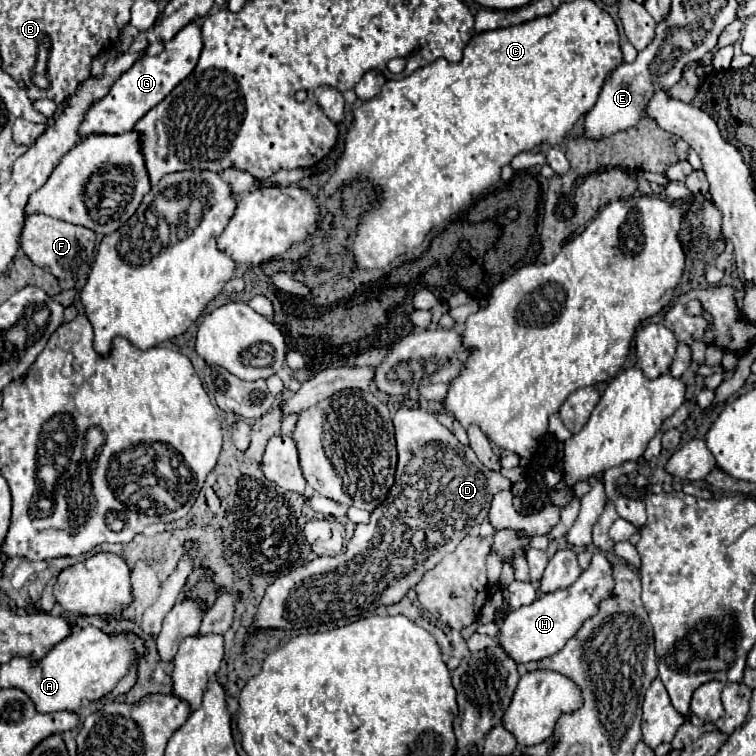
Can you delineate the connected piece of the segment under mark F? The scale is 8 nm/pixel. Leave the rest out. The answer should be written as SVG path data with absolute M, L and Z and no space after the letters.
M29 214L25 218L21 234L21 248L33 264L37 264L43 270L49 270L61 282L77 282L79 278L85 278L91 270L95 258L95 232L45 214Z

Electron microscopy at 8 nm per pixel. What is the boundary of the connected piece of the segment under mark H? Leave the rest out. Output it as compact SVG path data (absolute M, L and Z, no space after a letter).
M601 552L593 554L589 568L581 572L581 576L575 584L571 584L569 588L563 588L563 590L541 594L533 604L521 606L521 608L509 612L507 618L503 620L501 632L499 632L501 646L519 664L553 656L567 644L569 638L573 638L577 634L577 630L583 626L585 620L589 620L591 616L595 616L599 612L599 604L613 594L613 586L615 586L615 580L613 580L611 562Z

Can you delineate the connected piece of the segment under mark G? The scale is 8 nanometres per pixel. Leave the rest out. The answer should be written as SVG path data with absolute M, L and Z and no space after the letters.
M193 20L185 28L181 28L173 40L165 44L165 50L159 56L143 56L125 74L119 76L119 80L111 86L109 94L93 104L85 114L85 120L79 126L81 138L85 138L89 132L129 132L129 128L133 128L147 110L157 106L181 80L185 80L193 72L201 48L201 28L199 22Z

